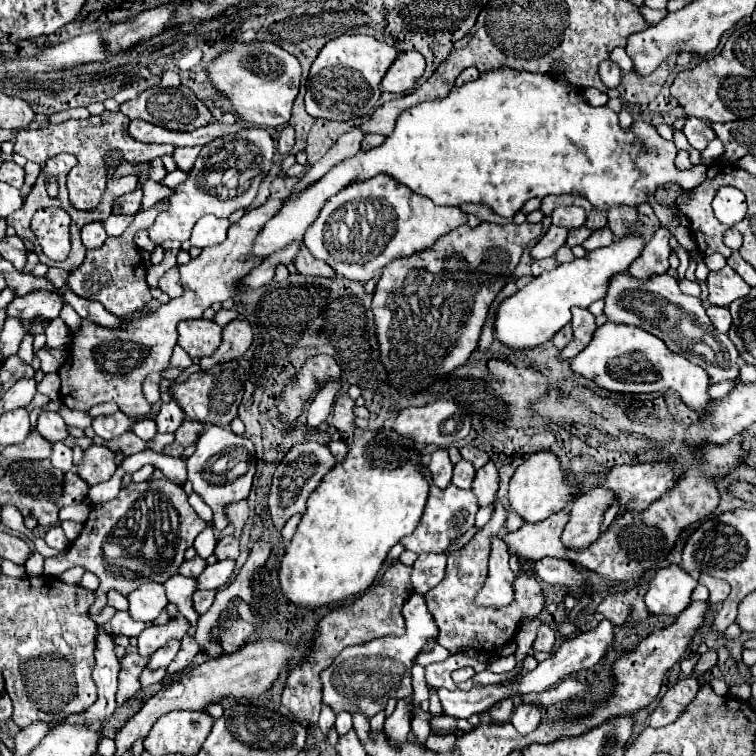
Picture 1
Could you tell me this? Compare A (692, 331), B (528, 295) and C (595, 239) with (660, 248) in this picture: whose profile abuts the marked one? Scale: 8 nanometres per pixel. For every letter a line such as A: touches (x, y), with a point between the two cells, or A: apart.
A: touches (644, 279)
B: touches (637, 256)
C: apart

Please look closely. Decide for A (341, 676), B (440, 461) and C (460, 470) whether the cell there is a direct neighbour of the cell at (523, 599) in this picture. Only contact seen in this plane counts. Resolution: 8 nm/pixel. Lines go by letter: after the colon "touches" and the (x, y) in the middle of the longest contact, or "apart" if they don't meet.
A: touches (433, 616)
B: apart
C: apart

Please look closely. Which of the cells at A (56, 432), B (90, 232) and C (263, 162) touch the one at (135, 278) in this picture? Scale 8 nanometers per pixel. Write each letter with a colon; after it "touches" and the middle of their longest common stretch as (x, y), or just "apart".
A: apart
B: touches (97, 247)
C: touches (157, 215)

